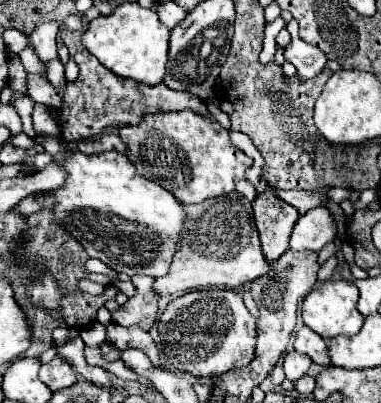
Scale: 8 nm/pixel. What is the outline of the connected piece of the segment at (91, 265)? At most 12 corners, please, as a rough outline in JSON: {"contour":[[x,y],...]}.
{"contour":[[88,259],[84,263],[86,273],[102,273],[116,279],[116,273],[100,259]]}

